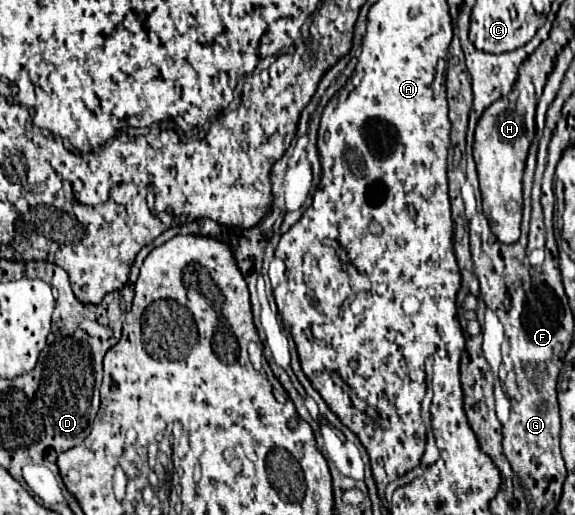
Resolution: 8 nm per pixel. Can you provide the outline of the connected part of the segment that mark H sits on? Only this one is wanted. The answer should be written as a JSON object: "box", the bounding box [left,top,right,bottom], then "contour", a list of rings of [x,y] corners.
{"box":[474,48,554,244],"contour":[[[538,48],[520,66],[518,80],[512,94],[502,96],[484,110],[474,132],[474,162],[482,192],[482,210],[488,224],[500,242],[512,244],[520,238],[522,222],[522,172],[528,154],[528,146],[534,138],[534,112],[543,92],[548,74],[554,66],[554,54],[546,54]]]}

